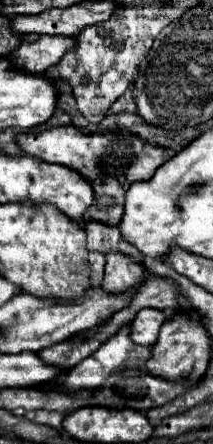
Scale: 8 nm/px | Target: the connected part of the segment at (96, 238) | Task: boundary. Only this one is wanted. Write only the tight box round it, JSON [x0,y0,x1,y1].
[79,219,143,263]

